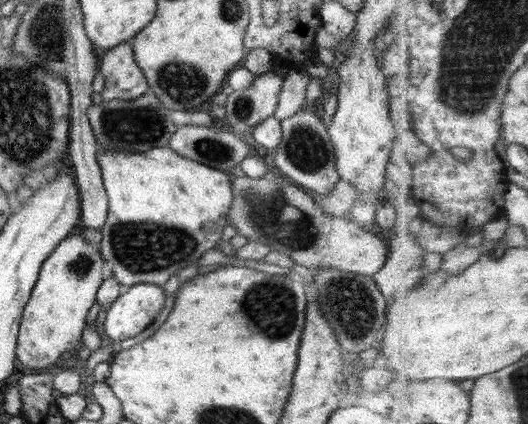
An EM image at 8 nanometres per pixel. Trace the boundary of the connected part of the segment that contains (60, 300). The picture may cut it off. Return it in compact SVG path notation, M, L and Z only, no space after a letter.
M83 235L64 238L51 251L41 265L35 287L22 312L16 356L22 365L33 371L48 370L61 366L61 354L77 350L81 343L83 328L87 324L89 309L96 301L96 295L103 282L101 269L104 258L85 241Z

